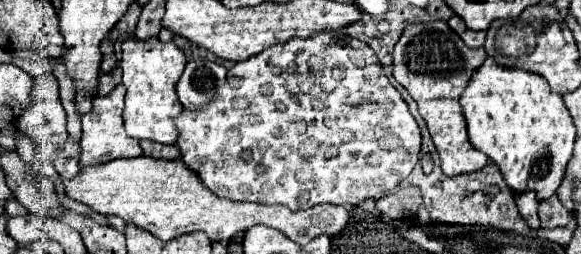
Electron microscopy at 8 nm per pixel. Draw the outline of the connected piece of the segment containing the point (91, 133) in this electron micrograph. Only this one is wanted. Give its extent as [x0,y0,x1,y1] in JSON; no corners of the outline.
[80,85,142,165]

